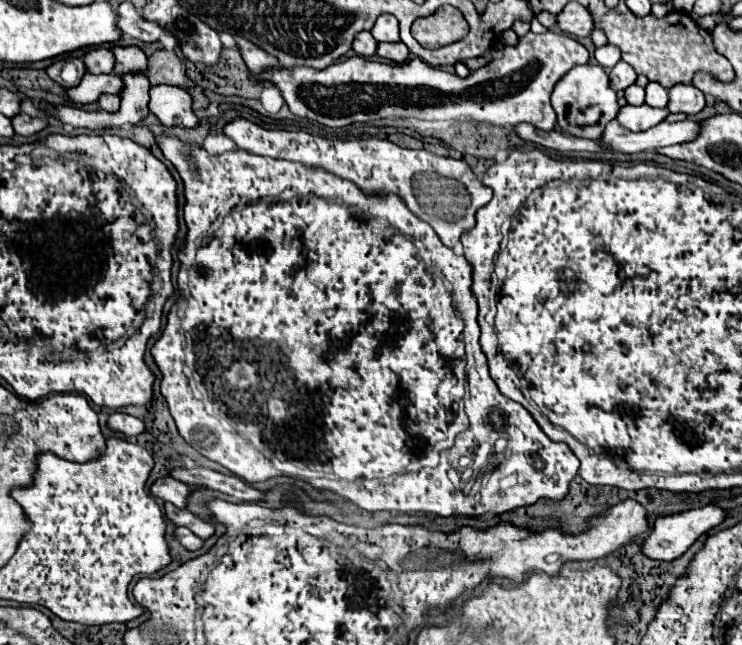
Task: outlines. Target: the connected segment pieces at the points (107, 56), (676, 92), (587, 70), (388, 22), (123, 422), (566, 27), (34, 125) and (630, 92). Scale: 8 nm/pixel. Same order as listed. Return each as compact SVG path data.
M97 47L83 55L83 63L89 73L111 73L115 57L107 47Z
M675 85L669 89L667 109L671 113L685 113L689 117L697 115L705 107L705 97L693 85Z
M579 65L573 67L559 83L555 85L555 91L551 95L551 107L557 113L557 123L559 127L575 137L585 137L585 139L599 139L603 133L603 127L615 119L619 105L617 105L617 95L609 87L609 77L599 65Z
M389 13L379 15L373 29L371 29L371 35L377 41L399 41L399 23L397 23L397 19Z
M113 413L113 415L109 415L107 425L109 425L111 431L119 431L119 433L123 433L125 437L139 435L139 433L145 429L145 425L143 425L141 419L131 417L131 415L125 415L125 413Z
M567 3L557 15L557 27L575 37L587 37L593 29L591 13L579 3Z
M19 113L19 115L11 117L11 123L13 123L15 133L19 133L19 135L33 135L33 133L39 133L47 125L47 119L29 117L25 113Z
M631 85L625 89L625 99L629 105L643 105L645 103L645 91L639 85Z

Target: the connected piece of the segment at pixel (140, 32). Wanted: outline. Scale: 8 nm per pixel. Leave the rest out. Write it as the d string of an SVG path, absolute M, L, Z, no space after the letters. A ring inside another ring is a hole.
M121 3L117 9L117 27L123 35L135 37L139 41L157 41L165 33L157 23L147 23L141 19L141 13L131 3Z

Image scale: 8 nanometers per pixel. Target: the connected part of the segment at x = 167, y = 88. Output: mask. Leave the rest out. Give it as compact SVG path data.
M153 85L149 89L149 111L167 127L197 127L199 119L191 109L191 97L175 85Z

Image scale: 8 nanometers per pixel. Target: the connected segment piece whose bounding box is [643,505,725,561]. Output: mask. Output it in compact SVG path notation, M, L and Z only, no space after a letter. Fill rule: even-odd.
M707 505L667 517L659 517L651 535L643 543L643 553L651 559L673 561L681 557L699 535L717 527L725 519L725 511L717 505Z

